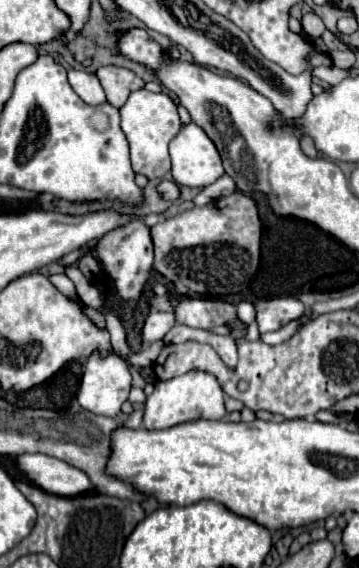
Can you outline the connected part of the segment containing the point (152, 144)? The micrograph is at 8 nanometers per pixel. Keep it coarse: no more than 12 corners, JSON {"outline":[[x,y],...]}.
{"outline":[[136,90],[120,126],[136,174],[170,172],[182,122],[168,94]]}

